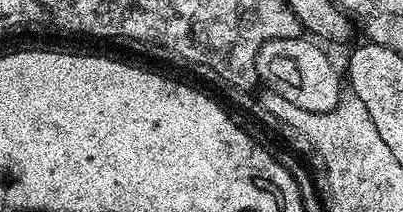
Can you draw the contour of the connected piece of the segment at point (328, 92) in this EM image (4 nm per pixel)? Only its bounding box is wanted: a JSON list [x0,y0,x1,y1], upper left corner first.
[252,38,344,112]

